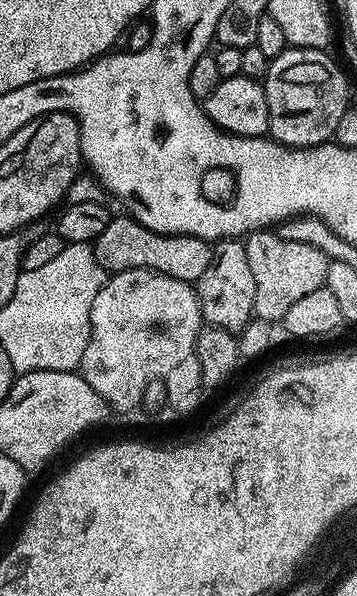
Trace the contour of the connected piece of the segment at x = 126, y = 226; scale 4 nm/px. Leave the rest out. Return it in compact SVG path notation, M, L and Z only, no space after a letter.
M129 216L111 217L108 228L92 243L96 260L103 270L119 274L125 270L152 270L156 274L172 276L181 282L196 284L208 264L212 264L214 246L207 239L188 236L187 234L161 234L144 228Z

